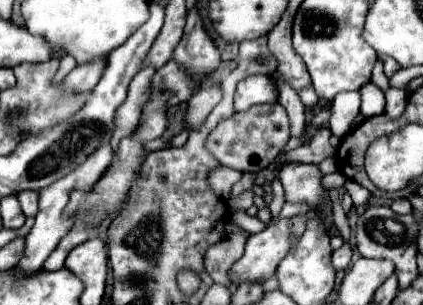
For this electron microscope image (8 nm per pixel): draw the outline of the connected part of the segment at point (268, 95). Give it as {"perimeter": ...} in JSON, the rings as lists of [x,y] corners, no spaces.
{"perimeter":[[[250,76],[238,82],[236,94],[234,94],[234,110],[248,110],[254,104],[266,104],[276,102],[276,90],[268,76]]]}

